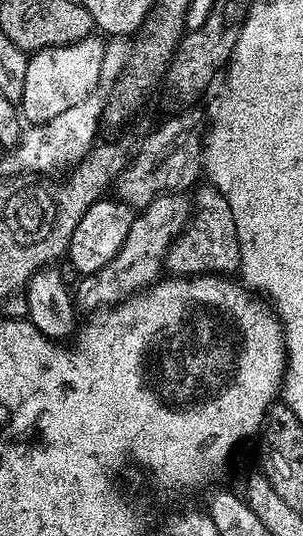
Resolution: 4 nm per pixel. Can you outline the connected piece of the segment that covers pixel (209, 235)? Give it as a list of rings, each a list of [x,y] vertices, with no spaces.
[[[204,183],[196,193],[196,202],[192,205],[192,218],[188,226],[181,228],[172,241],[166,258],[166,269],[172,275],[202,275],[206,272],[228,275],[240,268],[240,248],[238,247],[238,227],[234,227],[234,215],[230,211],[230,203],[218,191],[215,185]]]

